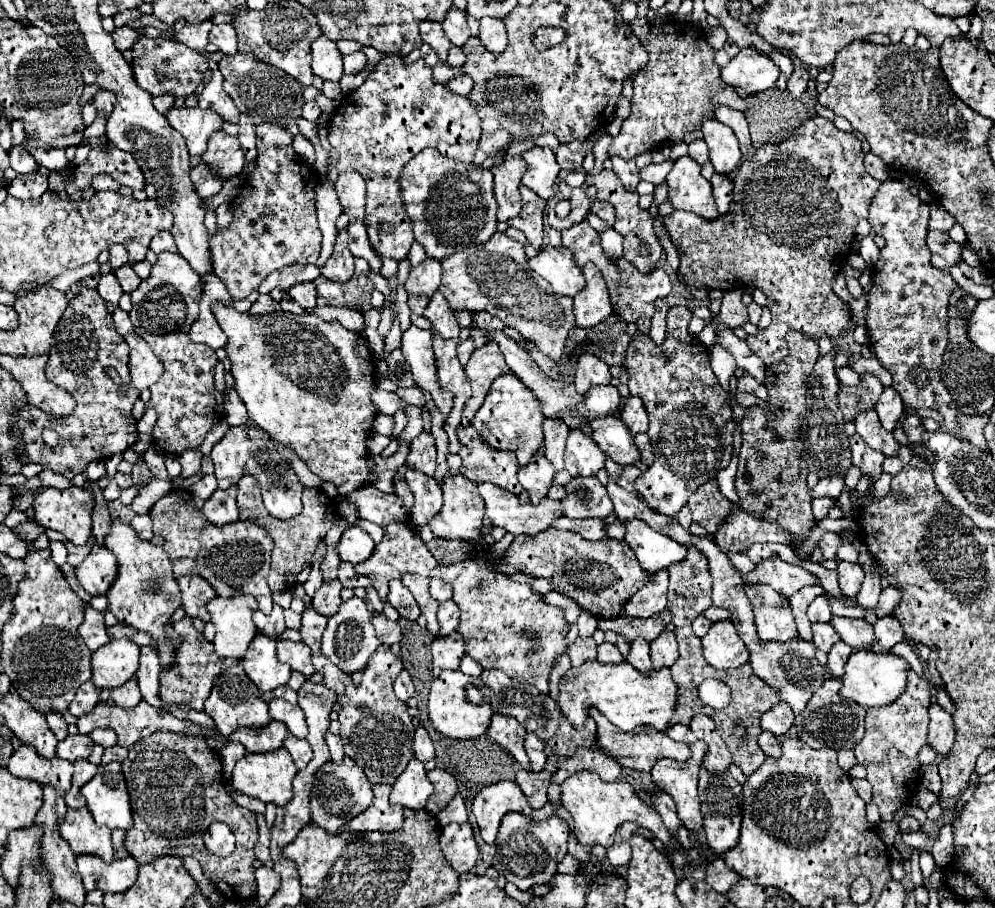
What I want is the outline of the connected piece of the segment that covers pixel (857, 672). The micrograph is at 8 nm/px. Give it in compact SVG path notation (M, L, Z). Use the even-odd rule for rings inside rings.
M853 651L851 657L847 659L845 665L845 675L843 675L843 687L839 689L839 695L845 699L851 699L859 703L861 707L883 707L893 703L903 691L905 691L905 681L907 681L907 661L897 657L897 655L887 655L887 653L873 653L873 651Z

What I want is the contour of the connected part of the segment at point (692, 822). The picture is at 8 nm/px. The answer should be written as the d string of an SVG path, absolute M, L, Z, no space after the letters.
M695 741L691 743L691 757L687 761L679 763L671 759L661 759L651 769L655 785L673 797L679 819L691 833L701 829L697 779L703 755L705 755L705 741Z

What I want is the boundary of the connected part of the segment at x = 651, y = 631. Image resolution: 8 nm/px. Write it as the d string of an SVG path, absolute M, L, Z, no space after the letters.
M657 613L651 615L649 619L635 619L635 621L617 621L617 623L601 623L599 621L599 629L607 631L615 631L615 633L623 633L627 637L627 641L631 643L635 637L643 637L645 641L653 641L663 629L665 625L671 621L669 613Z

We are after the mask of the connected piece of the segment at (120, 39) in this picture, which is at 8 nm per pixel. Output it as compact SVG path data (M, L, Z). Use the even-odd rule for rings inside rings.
M119 27L119 29L115 29L115 31L111 33L111 37L113 37L117 49L121 49L121 51L131 49L133 43L139 39L139 35L137 35L133 29L129 29L129 27Z

